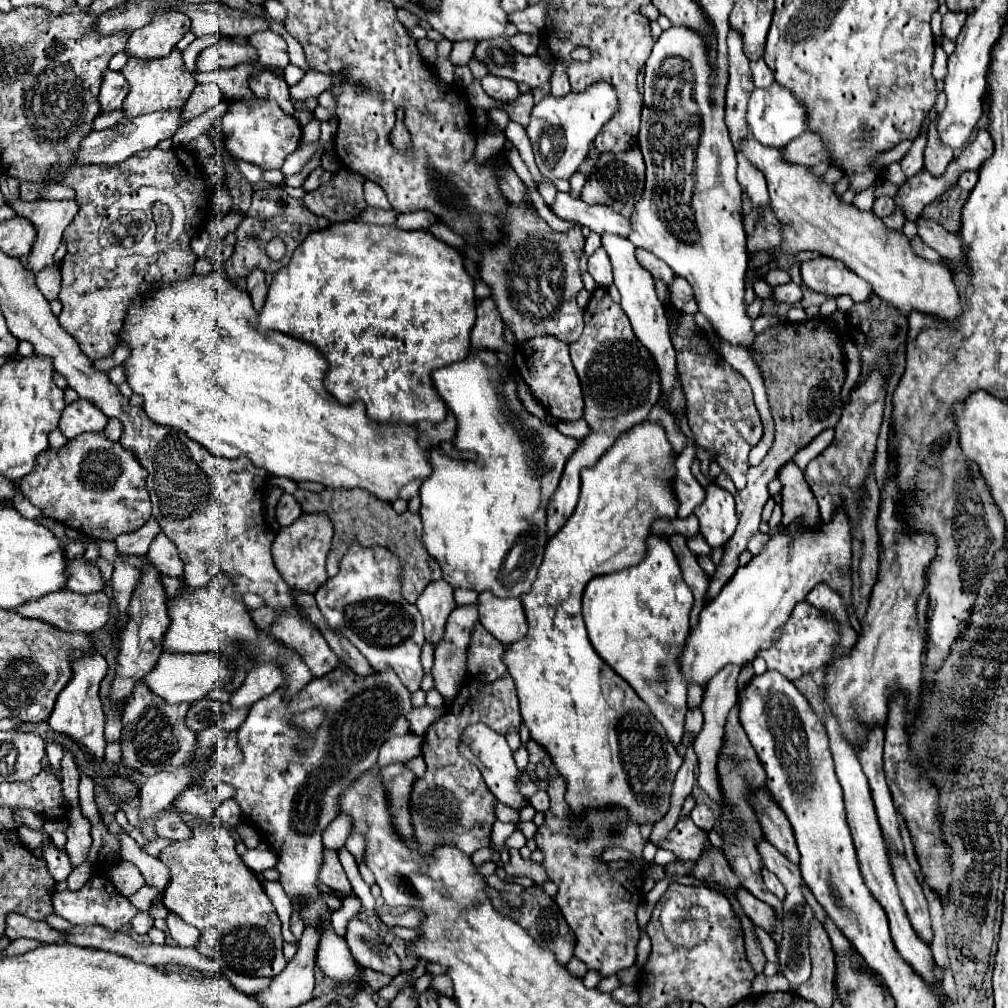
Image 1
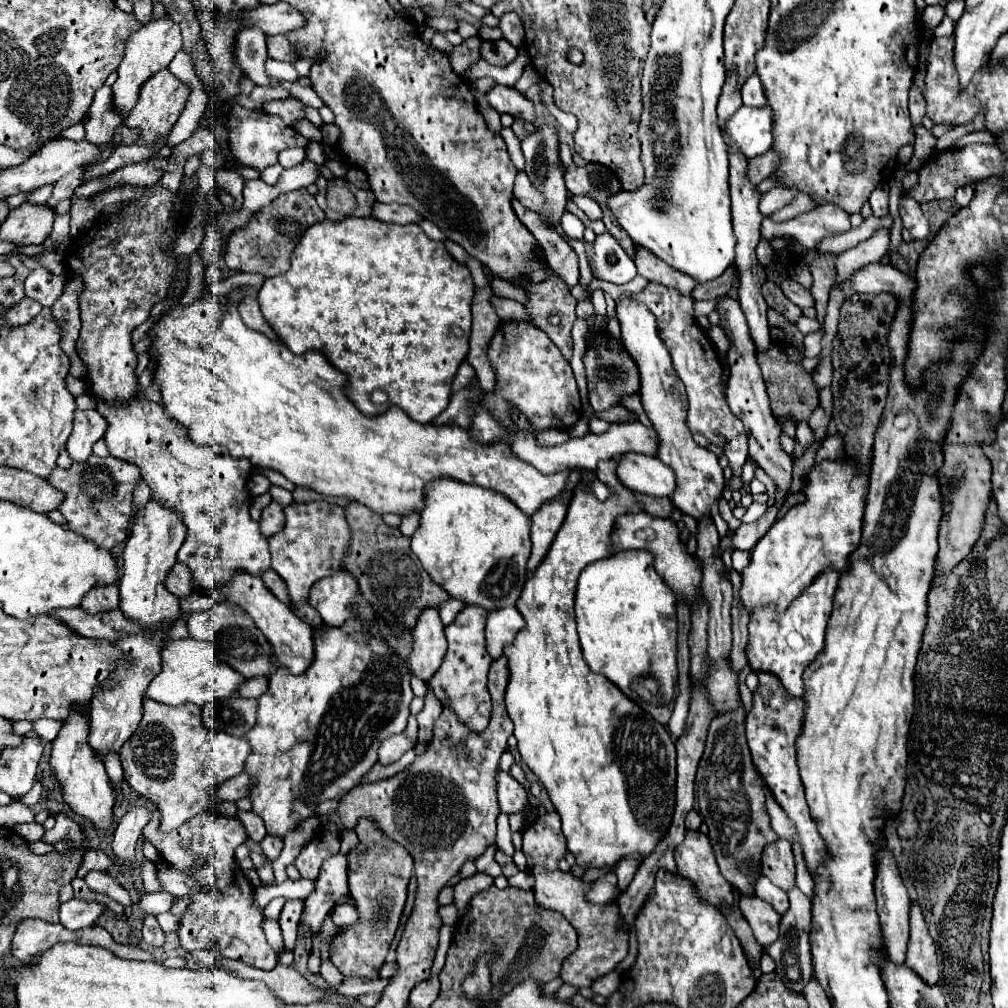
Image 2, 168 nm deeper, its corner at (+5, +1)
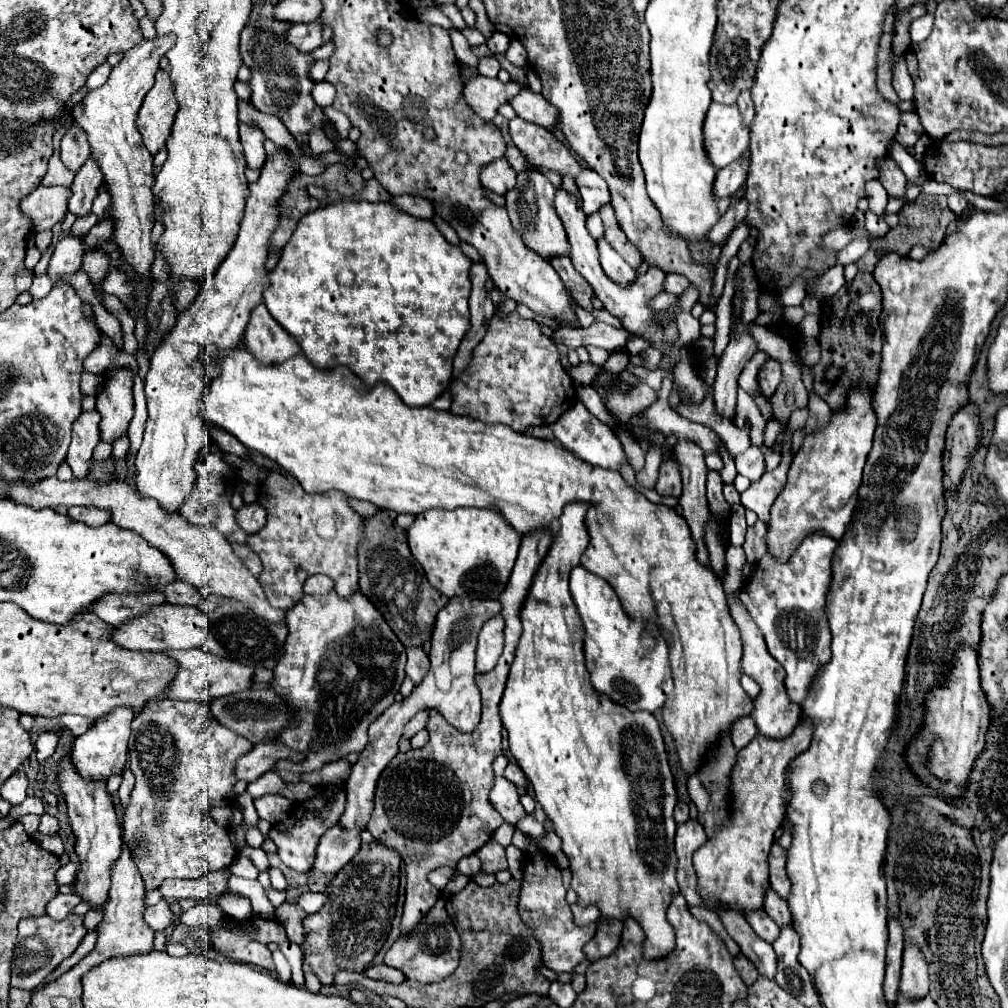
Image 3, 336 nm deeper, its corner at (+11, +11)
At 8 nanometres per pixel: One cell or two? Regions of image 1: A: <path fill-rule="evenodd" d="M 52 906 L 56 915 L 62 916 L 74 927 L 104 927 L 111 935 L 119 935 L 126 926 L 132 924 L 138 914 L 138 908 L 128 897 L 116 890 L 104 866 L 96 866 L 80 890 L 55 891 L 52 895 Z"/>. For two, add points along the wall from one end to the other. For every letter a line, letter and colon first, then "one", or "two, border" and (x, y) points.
A: one

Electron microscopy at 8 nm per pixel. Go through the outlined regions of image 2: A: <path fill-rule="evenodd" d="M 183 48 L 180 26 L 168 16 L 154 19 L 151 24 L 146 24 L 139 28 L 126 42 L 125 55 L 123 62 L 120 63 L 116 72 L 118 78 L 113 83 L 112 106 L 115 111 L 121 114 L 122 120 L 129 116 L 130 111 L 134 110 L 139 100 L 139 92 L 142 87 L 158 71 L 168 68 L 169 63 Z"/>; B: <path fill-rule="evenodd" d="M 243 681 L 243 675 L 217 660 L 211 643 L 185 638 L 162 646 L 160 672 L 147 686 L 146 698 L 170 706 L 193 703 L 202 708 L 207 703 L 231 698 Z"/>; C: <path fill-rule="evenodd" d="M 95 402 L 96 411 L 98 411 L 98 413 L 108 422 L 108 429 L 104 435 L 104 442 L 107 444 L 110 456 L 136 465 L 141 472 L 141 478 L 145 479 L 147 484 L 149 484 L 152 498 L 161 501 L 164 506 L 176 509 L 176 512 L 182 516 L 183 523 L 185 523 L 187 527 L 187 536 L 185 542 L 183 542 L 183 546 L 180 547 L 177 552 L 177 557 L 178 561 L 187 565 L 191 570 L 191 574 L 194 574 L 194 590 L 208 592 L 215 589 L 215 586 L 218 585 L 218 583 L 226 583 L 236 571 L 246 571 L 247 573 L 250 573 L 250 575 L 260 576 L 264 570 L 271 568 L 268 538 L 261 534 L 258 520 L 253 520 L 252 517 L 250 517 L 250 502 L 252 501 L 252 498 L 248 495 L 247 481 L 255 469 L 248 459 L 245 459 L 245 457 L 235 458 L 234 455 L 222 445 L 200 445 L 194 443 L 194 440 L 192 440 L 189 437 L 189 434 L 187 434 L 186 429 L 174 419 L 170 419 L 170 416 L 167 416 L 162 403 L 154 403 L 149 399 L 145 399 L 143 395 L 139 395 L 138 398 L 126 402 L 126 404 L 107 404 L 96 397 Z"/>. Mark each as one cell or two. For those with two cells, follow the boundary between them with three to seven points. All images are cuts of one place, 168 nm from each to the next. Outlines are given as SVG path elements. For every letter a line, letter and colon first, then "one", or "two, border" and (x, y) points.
A: one
B: one
C: one

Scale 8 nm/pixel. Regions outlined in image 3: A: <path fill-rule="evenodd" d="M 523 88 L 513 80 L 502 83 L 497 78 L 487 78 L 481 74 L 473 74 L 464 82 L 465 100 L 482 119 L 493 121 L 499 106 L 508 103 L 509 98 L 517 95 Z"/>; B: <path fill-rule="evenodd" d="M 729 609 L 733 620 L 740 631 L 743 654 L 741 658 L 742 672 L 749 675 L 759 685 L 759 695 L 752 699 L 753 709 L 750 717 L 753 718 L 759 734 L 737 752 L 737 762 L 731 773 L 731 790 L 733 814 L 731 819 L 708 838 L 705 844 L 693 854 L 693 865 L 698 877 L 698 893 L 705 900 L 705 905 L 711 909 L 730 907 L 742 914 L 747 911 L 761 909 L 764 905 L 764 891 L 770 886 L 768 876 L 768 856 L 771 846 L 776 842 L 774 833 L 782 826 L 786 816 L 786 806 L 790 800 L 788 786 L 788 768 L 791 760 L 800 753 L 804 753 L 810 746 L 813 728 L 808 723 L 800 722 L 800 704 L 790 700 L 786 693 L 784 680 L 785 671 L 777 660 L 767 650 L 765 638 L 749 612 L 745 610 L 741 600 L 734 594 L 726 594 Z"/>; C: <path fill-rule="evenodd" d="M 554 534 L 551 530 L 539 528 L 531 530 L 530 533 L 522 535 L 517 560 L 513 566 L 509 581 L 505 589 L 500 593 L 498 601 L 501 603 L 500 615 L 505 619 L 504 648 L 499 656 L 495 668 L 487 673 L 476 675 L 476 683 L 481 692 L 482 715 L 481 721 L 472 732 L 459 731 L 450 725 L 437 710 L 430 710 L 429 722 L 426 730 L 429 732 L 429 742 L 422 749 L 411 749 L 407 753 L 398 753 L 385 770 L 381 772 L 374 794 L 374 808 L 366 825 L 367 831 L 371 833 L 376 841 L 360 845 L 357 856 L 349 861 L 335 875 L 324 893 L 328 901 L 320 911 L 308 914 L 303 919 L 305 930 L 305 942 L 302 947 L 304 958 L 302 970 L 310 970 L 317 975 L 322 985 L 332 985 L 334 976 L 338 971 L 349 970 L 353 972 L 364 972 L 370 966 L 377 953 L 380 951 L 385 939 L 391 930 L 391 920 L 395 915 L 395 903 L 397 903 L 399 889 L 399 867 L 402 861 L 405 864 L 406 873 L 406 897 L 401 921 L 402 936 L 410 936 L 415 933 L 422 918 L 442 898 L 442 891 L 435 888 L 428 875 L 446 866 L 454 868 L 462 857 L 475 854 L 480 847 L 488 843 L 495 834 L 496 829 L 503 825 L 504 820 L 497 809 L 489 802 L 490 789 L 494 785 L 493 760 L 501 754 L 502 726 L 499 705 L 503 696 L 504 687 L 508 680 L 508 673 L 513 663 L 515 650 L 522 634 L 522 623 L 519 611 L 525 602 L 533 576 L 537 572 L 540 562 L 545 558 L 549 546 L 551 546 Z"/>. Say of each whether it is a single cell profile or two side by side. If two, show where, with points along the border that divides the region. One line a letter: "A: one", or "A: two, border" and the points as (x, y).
A: one
B: two, border (799, 721), (792, 732), (785, 738), (774, 739), (759, 734)
C: two, border (376, 840), (394, 848), (402, 860)

